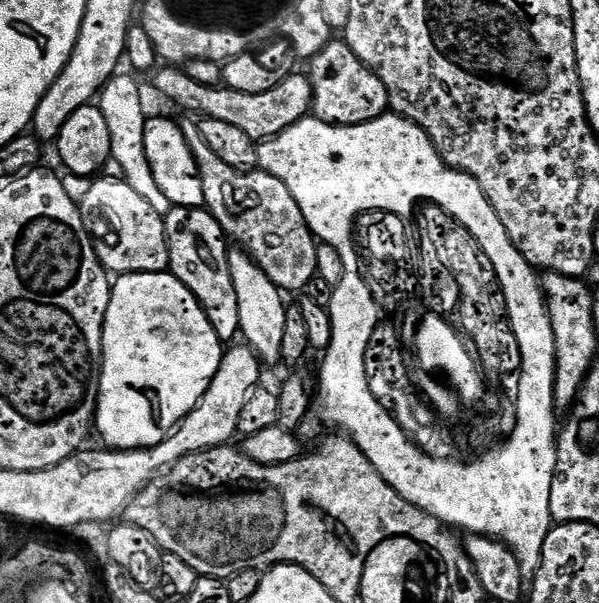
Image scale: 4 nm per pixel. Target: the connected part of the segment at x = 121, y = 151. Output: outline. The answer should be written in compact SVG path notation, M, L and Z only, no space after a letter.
M116 74L103 87L102 94L98 98L98 106L104 113L109 135L112 137L111 158L113 162L118 163L124 171L122 175L125 182L132 185L132 189L136 190L140 197L144 197L152 209L164 217L170 211L172 204L158 187L145 151L146 118L141 108L140 85L141 82L133 74Z

